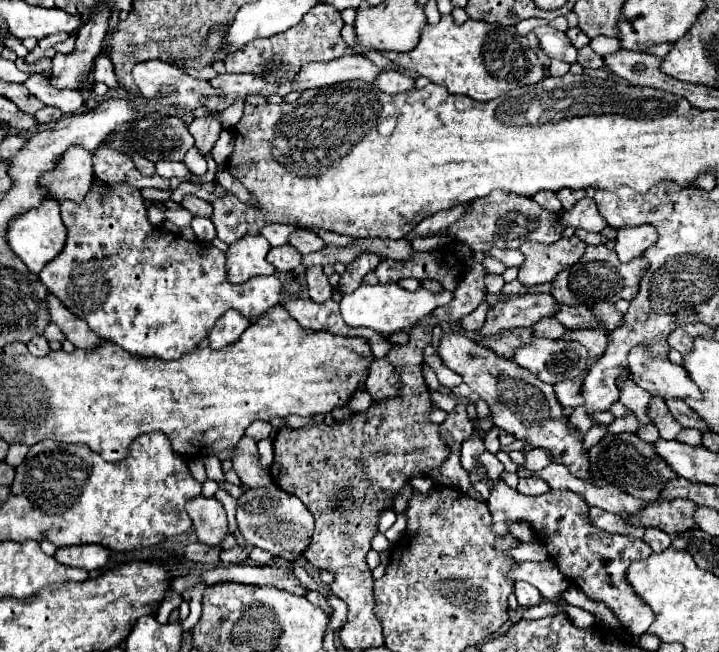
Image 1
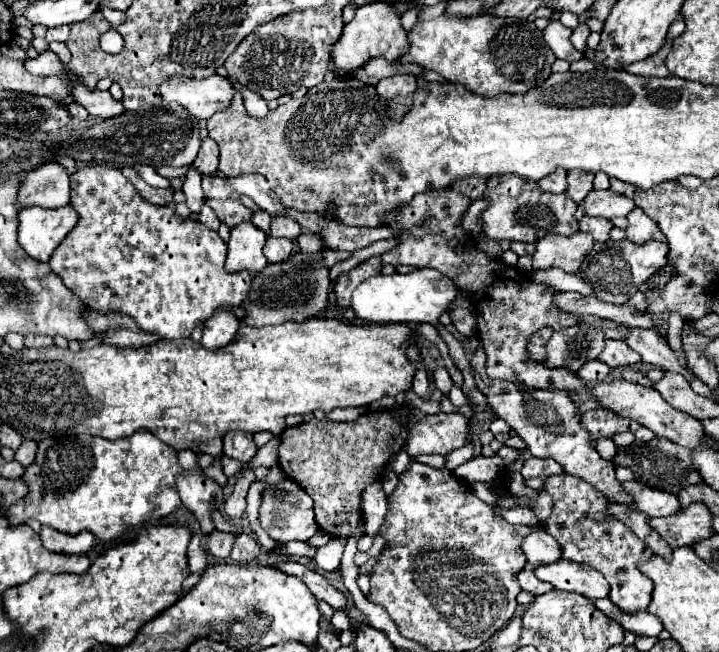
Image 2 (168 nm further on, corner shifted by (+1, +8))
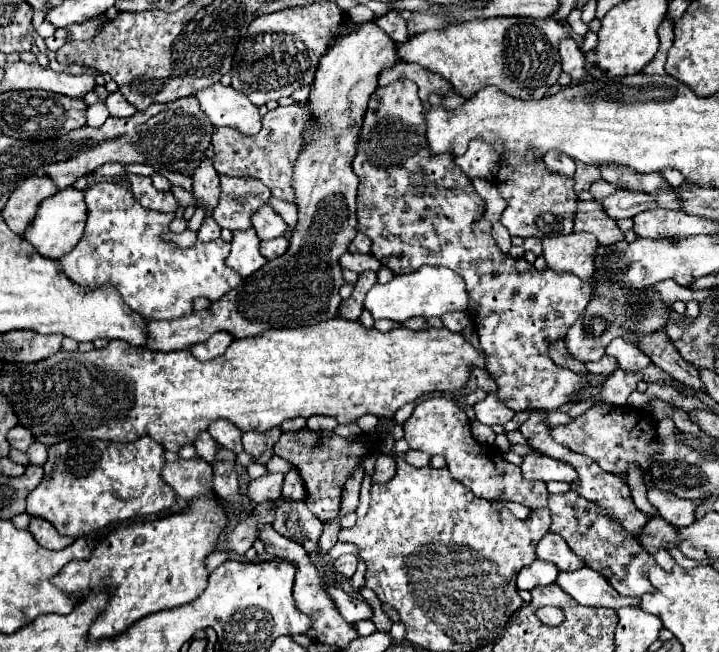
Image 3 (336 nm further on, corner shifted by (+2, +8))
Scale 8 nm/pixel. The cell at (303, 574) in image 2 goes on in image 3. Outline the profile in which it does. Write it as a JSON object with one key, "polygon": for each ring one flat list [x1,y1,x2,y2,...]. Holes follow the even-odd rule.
{"polygon":[[325,584,325,592,331,596,331,600,335,602,335,608,349,624,357,624,359,620,369,620,373,616,373,610,369,604,349,596,345,590,337,588,335,584]]}

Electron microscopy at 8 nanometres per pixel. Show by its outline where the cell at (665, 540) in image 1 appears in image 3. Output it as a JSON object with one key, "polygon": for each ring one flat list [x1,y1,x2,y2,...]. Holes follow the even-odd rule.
{"polygon":[[665,548,655,550,655,552,653,552,653,558,655,558,655,562,657,562,663,570,671,570,671,568,675,566,675,560,669,556,669,552,667,552]]}

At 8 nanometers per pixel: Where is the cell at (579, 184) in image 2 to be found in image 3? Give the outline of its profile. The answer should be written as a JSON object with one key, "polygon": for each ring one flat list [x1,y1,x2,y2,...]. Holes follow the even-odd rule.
{"polygon":[[577,162,577,172,575,172,575,190,577,192,587,190,599,178,601,178,601,170,599,168,593,168,593,166]]}

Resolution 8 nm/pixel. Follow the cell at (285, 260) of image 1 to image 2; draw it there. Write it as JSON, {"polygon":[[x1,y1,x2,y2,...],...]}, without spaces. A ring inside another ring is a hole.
{"polygon":[[268,238,264,244,264,256,268,258,268,262,282,262,292,254,292,248,294,242,288,238]]}

